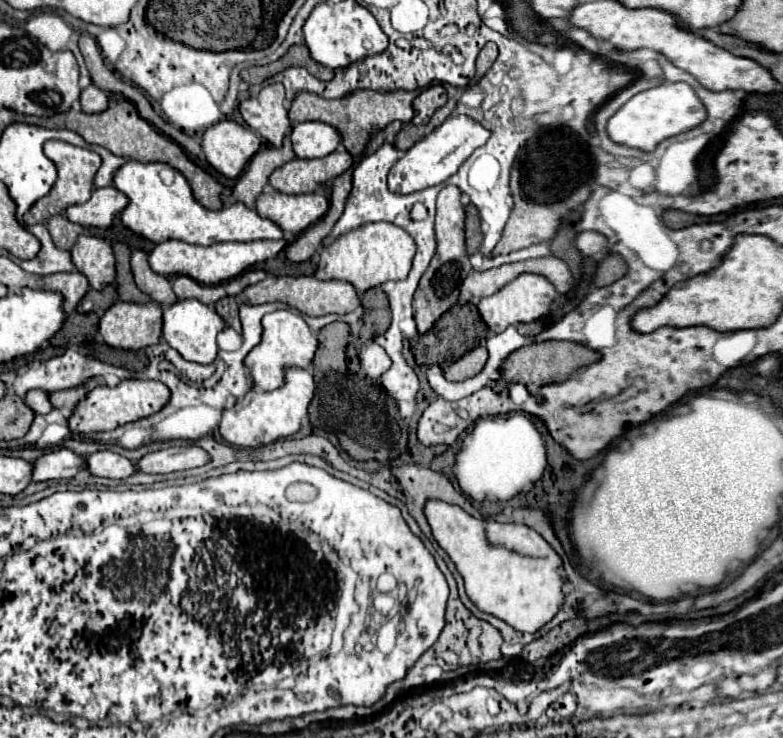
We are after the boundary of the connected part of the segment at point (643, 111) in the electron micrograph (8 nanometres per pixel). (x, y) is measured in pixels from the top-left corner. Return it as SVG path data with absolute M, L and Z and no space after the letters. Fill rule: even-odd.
M678 81L678 83L662 83L658 87L634 95L608 119L606 131L614 143L634 147L640 151L654 151L660 141L686 133L698 127L704 119L706 109L702 101L696 97L694 89L688 83Z

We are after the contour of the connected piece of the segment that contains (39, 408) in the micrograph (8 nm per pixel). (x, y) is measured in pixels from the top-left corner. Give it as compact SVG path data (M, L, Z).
M40 389L28 391L26 397L24 397L24 401L26 401L26 405L28 405L34 413L46 415L46 413L52 409L52 405L50 405L50 401L48 401L48 393L46 393L46 391L40 391Z

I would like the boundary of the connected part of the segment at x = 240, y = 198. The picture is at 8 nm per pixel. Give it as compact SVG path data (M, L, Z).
M290 137L284 139L284 145L280 149L270 147L270 149L264 149L264 155L254 155L250 159L248 167L244 169L244 173L236 179L231 195L225 197L226 204L240 202L244 203L246 207L254 209L254 201L268 185L270 173L274 169L282 167L290 159L294 159Z

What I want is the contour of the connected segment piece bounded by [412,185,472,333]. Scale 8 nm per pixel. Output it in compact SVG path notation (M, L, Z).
M454 185L444 187L438 195L436 241L438 241L436 255L432 257L426 273L422 275L418 289L414 293L414 301L412 301L418 333L426 333L438 321L438 317L446 313L458 301L458 287L462 285L462 279L466 279L466 275L472 271L472 265L464 247L464 207L460 203L460 191Z

